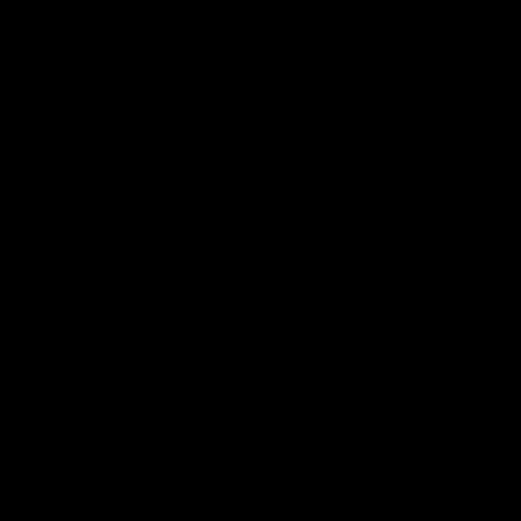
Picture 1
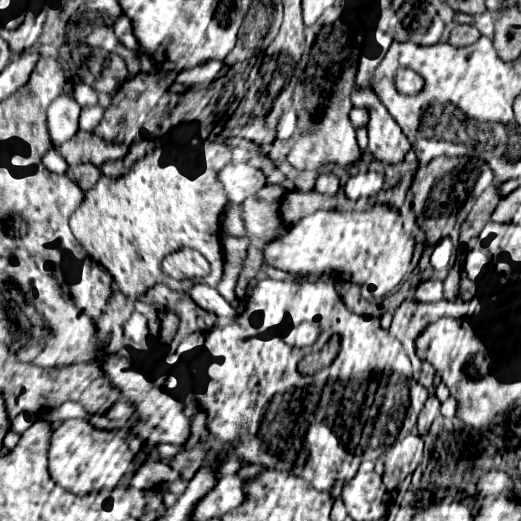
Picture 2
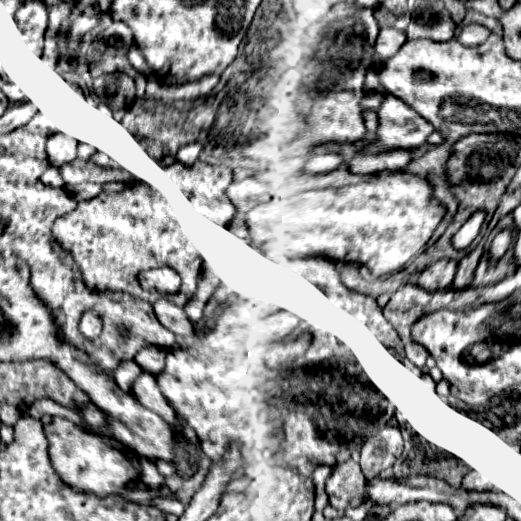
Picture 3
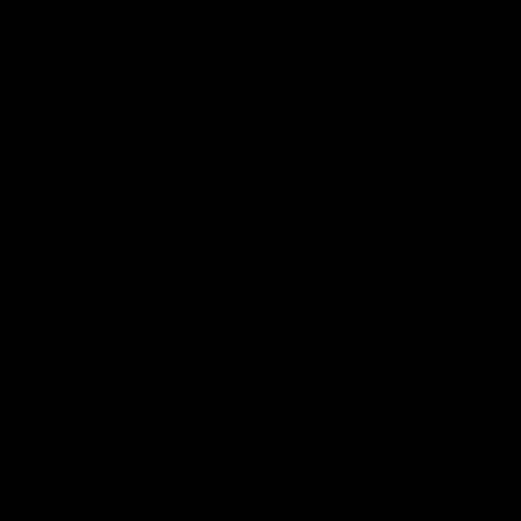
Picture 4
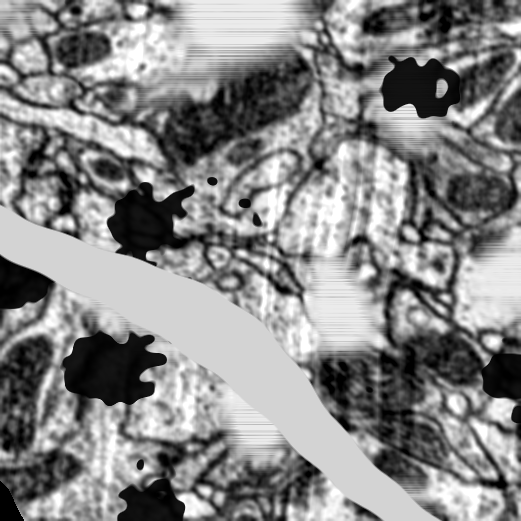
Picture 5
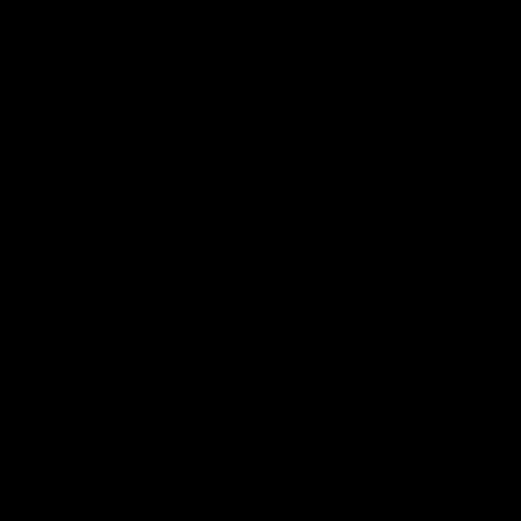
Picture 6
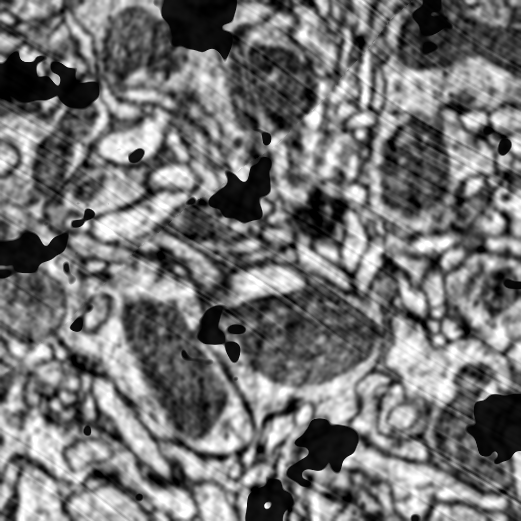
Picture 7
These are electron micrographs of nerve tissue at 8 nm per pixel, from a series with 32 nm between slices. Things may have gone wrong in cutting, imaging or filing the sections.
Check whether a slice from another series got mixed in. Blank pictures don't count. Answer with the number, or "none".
7

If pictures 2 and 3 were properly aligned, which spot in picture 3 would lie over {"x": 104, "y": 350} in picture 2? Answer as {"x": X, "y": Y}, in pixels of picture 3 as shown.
{"x": 58, "y": 344}

